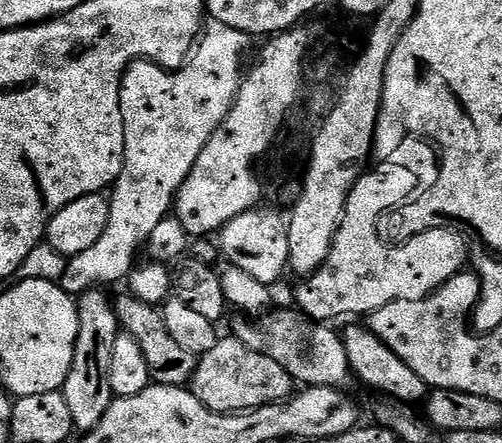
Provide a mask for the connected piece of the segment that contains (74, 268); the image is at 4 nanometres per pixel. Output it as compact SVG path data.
M209 20L204 23L191 57L178 70L165 70L156 62L144 60L129 63L125 75L121 77L119 92L119 108L123 112L125 159L117 181L113 183L108 195L107 228L103 228L103 236L99 236L99 240L95 240L95 244L87 248L87 252L79 252L68 259L66 271L59 281L66 293L80 296L89 290L108 287L108 282L124 283L133 273L138 261L137 253L140 250L142 253L159 220L170 217L179 188L183 188L183 180L191 176L191 168L195 168L199 152L207 148L207 140L211 140L215 128L219 128L219 124L237 99L237 87L243 77L241 57L245 54L245 42L247 36L243 32L227 28L227 24Z

